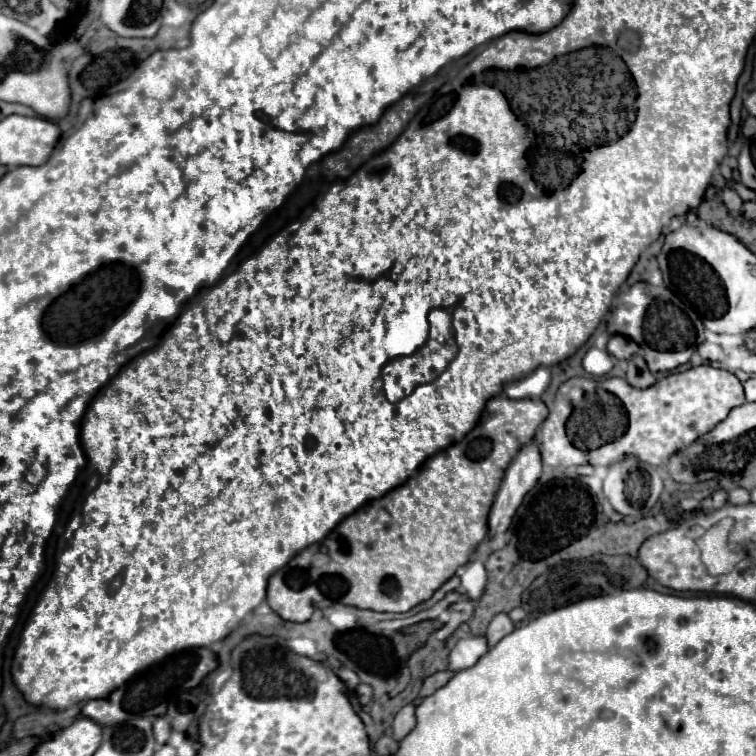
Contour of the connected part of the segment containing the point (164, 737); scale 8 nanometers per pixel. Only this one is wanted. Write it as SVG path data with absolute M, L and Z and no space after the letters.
M157 716L155 722L153 722L153 734L155 734L155 740L159 744L165 744L171 736L171 726L169 726L169 720L165 716Z

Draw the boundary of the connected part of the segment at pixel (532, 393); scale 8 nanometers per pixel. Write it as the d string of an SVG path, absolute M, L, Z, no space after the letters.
M539 366L535 372L531 372L529 376L525 378L519 378L515 382L509 382L503 392L509 396L509 398L539 398L547 386L551 382L551 374L549 374L549 368L547 366Z

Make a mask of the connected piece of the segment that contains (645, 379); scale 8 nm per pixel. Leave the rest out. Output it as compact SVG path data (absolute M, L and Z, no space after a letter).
M633 356L629 360L629 370L627 370L627 380L635 386L635 388L647 388L651 384L655 384L655 376L649 372L649 368L645 366L641 356Z

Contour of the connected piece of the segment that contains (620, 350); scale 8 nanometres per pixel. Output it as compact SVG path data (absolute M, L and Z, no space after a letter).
M613 334L613 336L609 338L609 342L607 342L609 354L615 356L615 358L619 358L619 360L631 358L631 356L637 352L637 348L639 348L639 346L637 346L633 340L629 340L627 336L623 336L623 334Z

